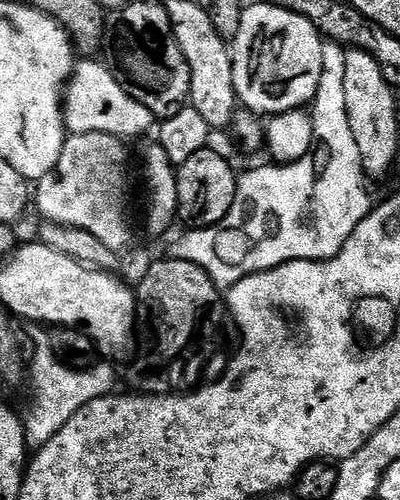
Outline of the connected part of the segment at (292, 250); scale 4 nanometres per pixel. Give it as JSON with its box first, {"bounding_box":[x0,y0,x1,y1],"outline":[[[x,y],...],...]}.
{"bounding_box":[169,42,373,288],"outline":[[[338,42],[323,43],[323,55],[321,56],[321,84],[317,84],[317,92],[315,93],[314,102],[310,103],[309,113],[311,123],[313,124],[313,136],[315,137],[315,145],[311,151],[299,158],[296,162],[288,162],[286,164],[270,164],[271,166],[259,166],[256,170],[251,170],[248,174],[240,173],[238,175],[239,183],[237,184],[237,192],[233,200],[233,208],[229,208],[229,212],[217,224],[212,226],[200,226],[198,228],[188,229],[188,234],[183,234],[169,250],[170,257],[180,258],[181,260],[189,260],[193,264],[197,264],[208,276],[214,280],[216,286],[220,288],[230,288],[236,286],[242,278],[247,278],[250,274],[259,274],[262,270],[272,270],[286,262],[296,262],[297,260],[313,260],[314,262],[323,262],[326,258],[335,258],[343,251],[345,240],[349,240],[349,236],[357,228],[357,224],[361,224],[361,220],[365,220],[365,216],[371,213],[373,209],[373,201],[371,202],[371,194],[367,191],[369,185],[368,179],[363,173],[363,161],[361,160],[361,152],[357,148],[357,140],[353,140],[353,132],[349,128],[349,112],[345,112],[345,56],[347,50],[340,47]]]}

